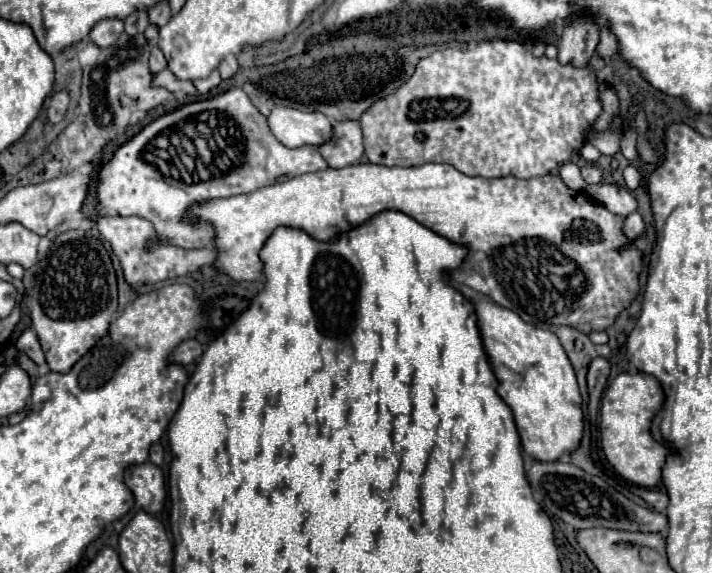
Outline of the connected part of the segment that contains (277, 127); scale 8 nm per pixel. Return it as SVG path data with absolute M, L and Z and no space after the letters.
M274 107L268 117L268 125L274 137L290 149L304 145L320 147L322 143L326 143L326 139L330 139L330 131L334 127L318 111L306 113L292 107Z

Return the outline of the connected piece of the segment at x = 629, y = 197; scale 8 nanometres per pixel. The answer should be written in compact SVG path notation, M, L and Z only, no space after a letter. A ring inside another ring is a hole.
M614 183L586 185L586 193L590 197L594 197L598 203L602 203L608 211L612 211L612 213L616 213L620 217L626 217L626 215L634 213L636 207L638 207L634 195L628 189L618 187Z

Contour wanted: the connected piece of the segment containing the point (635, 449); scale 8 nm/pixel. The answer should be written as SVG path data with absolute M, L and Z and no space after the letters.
M620 373L610 381L602 395L600 407L600 445L618 475L640 487L656 487L660 483L662 467L666 463L668 447L656 443L650 435L650 421L662 407L664 393L660 383L646 373Z

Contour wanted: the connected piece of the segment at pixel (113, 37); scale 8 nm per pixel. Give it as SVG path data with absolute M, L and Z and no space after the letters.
M104 19L104 21L100 21L100 23L96 23L92 27L90 39L98 47L106 49L106 47L112 47L118 41L122 31L124 31L124 21L120 21L120 19Z

